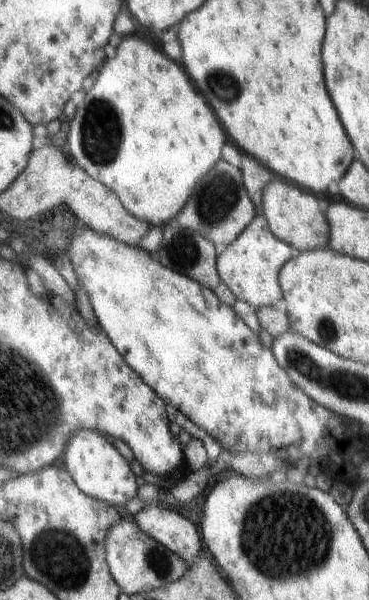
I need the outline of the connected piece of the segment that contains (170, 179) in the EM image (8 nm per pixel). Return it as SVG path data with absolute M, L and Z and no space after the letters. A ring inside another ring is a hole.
M137 35L124 36L123 38L122 44L117 49L117 55L105 61L94 88L86 94L84 103L77 107L68 137L69 156L72 160L75 159L91 177L105 182L113 191L116 191L124 202L125 207L133 215L136 215L143 221L149 222L149 225L159 228L175 221L176 217L180 215L181 209L188 203L189 197L193 195L193 189L211 171L211 167L219 159L222 159L222 149L225 142L227 142L227 137L225 136L225 131L221 129L222 125L219 125L219 121L215 119L213 111L207 107L203 95L197 91L197 87L191 83L191 79L185 75L185 71L179 65L175 65L169 57L165 57L163 53L159 53L157 49L153 49L145 39L141 39Z

